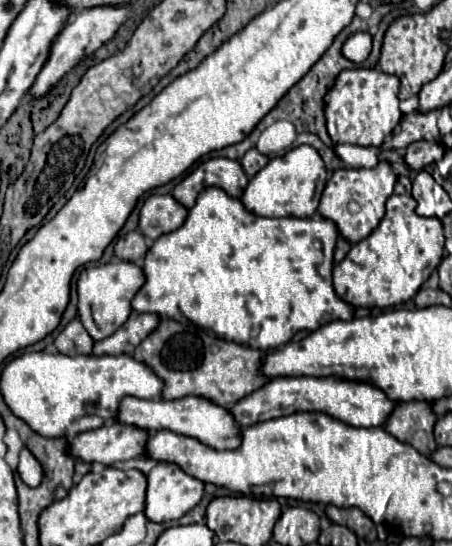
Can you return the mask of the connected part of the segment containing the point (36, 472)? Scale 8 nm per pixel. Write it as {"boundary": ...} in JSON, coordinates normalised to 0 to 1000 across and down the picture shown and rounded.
{"boundary":[[[58,821],[44,828],[40,864],[44,864],[49,883],[66,894],[80,894],[93,883],[93,853],[84,853],[84,846],[75,846],[75,835]]]}

